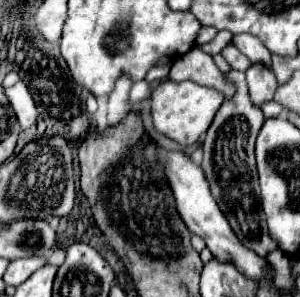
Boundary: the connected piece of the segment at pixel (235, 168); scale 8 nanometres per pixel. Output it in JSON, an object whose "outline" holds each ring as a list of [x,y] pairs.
{"outline":[[[228,72],[226,80],[236,86],[236,94],[224,100],[212,126],[206,132],[206,138],[202,142],[202,150],[204,150],[202,170],[210,184],[214,200],[218,202],[220,210],[228,218],[240,242],[252,248],[258,256],[266,256],[270,250],[278,248],[276,244],[272,244],[272,238],[268,238],[268,228],[264,222],[264,212],[260,202],[256,160],[254,160],[256,136],[266,118],[258,106],[252,106],[252,100],[248,98],[248,88],[246,88],[246,76],[242,72]]]}

